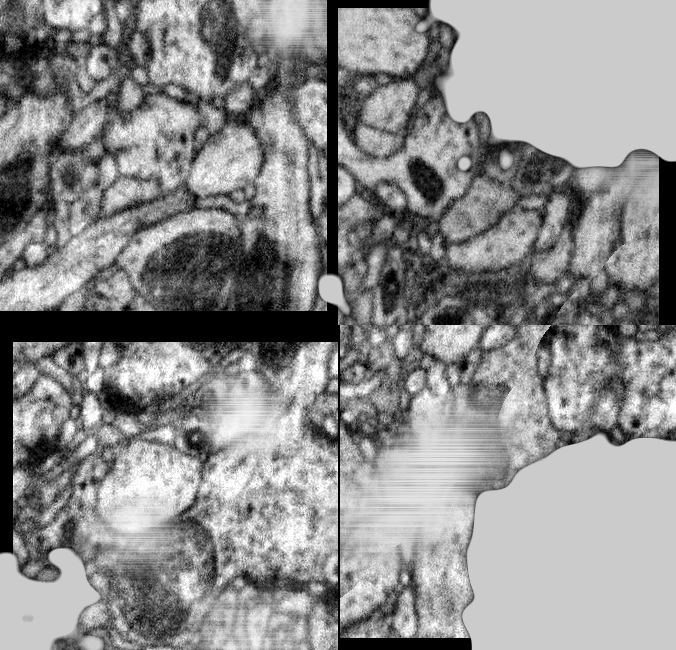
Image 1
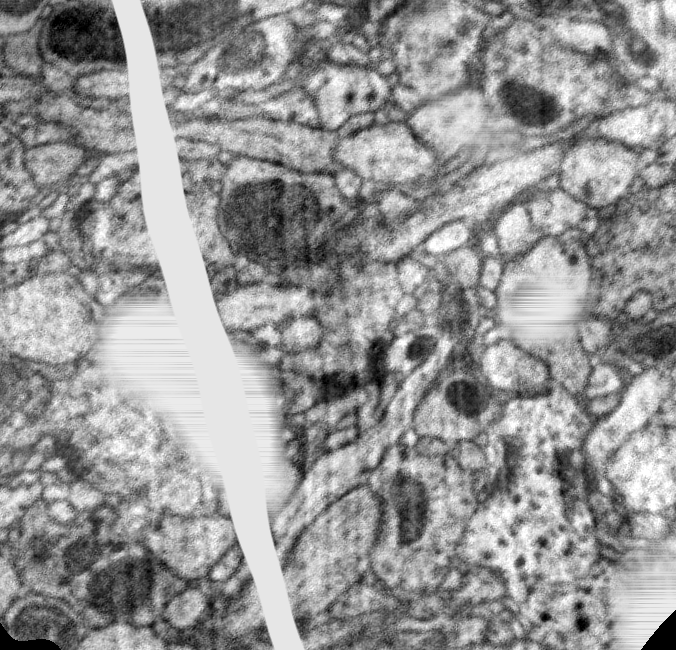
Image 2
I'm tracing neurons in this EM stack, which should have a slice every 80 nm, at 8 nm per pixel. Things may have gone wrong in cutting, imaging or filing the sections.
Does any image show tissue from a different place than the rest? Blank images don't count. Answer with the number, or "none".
none

